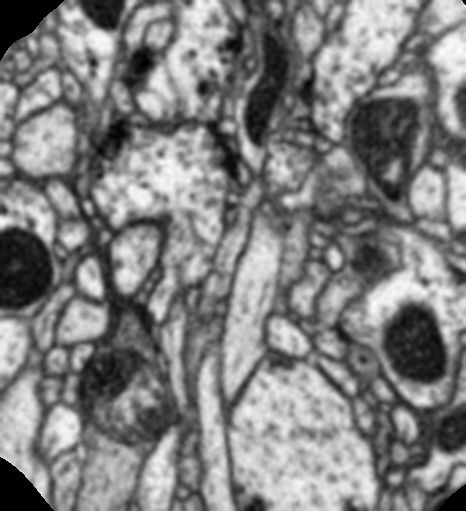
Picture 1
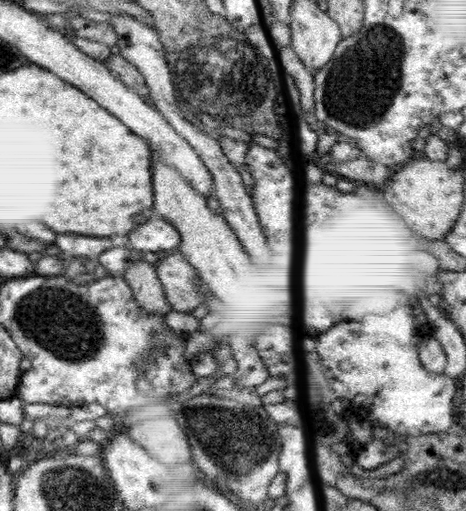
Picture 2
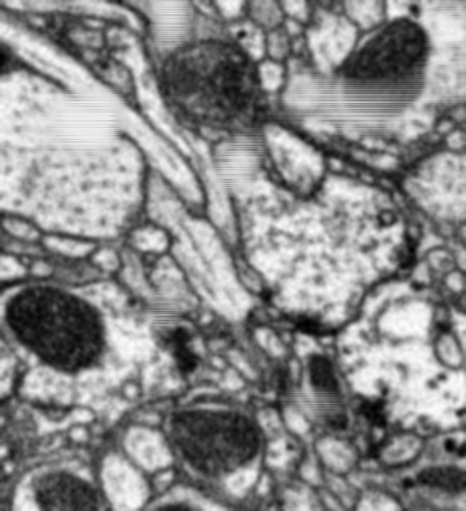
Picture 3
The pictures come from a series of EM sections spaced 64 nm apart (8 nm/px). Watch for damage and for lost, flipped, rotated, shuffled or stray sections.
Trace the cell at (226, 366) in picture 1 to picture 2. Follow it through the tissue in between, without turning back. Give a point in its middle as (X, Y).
(205, 242)

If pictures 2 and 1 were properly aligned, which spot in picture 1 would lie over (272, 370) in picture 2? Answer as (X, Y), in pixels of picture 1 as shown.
(304, 159)

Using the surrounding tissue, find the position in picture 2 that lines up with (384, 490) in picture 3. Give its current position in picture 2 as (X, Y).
(365, 493)

